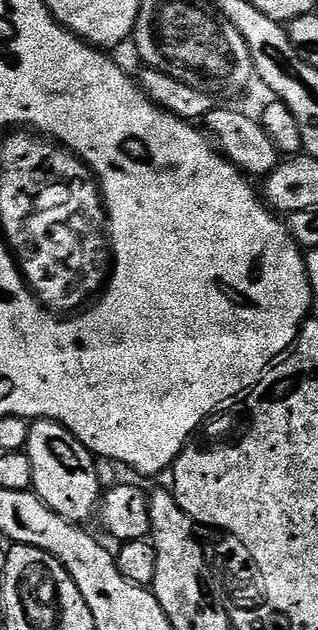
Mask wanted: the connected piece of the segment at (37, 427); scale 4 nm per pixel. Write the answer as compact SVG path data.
M37 420L28 435L26 451L30 458L30 470L34 470L31 491L42 498L50 510L73 522L88 522L84 520L97 515L102 499L100 472L96 469L98 460L92 451L78 442L78 438L74 438L74 434L70 434L70 430L53 420Z

